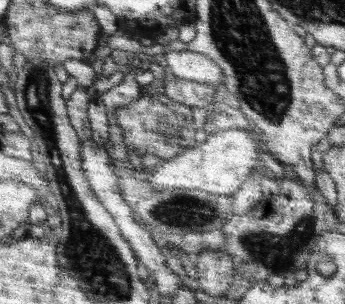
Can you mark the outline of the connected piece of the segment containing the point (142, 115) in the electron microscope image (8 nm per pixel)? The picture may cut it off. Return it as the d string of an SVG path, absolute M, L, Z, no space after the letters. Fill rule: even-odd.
M142 94L136 101L132 101L132 104L117 107L115 119L118 126L120 126L120 130L122 130L124 146L126 146L128 153L128 162L138 170L145 169L142 165L142 157L145 154L154 154L154 156L159 156L163 159L171 159L176 157L182 149L190 146L188 140L180 138L182 127L187 124L188 119L184 115L170 110L161 101L155 99L154 96ZM160 120L168 125L168 129L175 132L176 139L166 139L161 134ZM176 129L178 129L178 132L176 132Z

